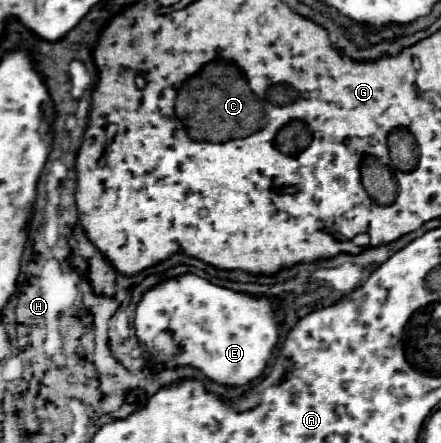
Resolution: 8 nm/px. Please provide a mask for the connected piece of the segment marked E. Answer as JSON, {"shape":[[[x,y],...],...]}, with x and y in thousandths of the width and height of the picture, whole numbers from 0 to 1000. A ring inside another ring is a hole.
{"shape":[[[422,619],[336,655],[308,695],[304,736],[327,790],[340,790],[358,749],[385,745],[395,754],[404,795],[390,813],[372,813],[372,822],[431,822],[454,831],[485,862],[544,871],[594,844],[617,786],[630,772],[635,722],[639,704],[626,677],[526,659],[440,619]]]}

